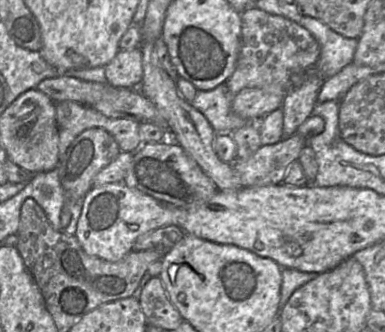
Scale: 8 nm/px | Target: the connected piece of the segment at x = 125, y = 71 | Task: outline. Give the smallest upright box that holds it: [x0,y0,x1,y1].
[105,48,143,88]

